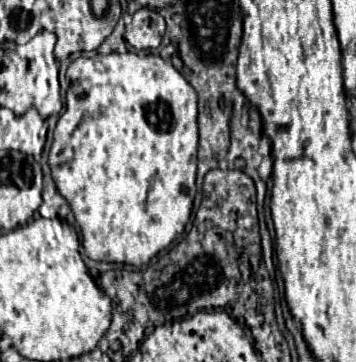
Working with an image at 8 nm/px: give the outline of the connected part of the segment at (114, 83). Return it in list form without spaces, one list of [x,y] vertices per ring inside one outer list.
[[[135,52],[97,54],[95,58],[81,56],[69,64],[67,80],[69,80],[69,90],[67,90],[65,112],[59,116],[59,122],[57,122],[57,128],[53,134],[53,146],[49,152],[51,174],[55,180],[55,186],[67,198],[71,212],[75,214],[75,220],[81,226],[83,248],[85,248],[85,254],[89,258],[93,258],[97,262],[117,262],[117,264],[143,266],[153,256],[157,256],[163,248],[167,248],[185,230],[185,224],[189,222],[189,216],[191,216],[193,198],[197,192],[197,186],[195,186],[197,136],[199,136],[197,134],[197,94],[195,94],[193,86],[173,68],[171,62],[163,60],[161,56],[153,56],[153,54],[139,56]]]

